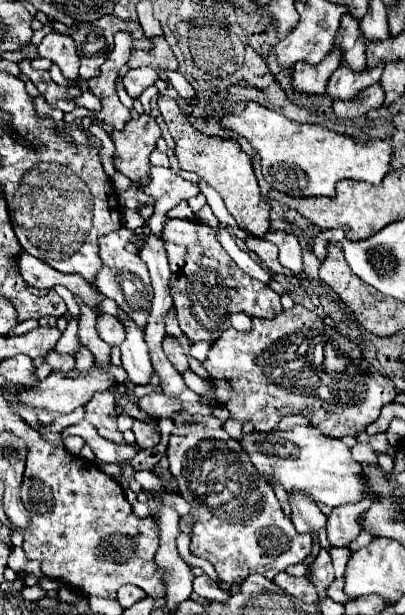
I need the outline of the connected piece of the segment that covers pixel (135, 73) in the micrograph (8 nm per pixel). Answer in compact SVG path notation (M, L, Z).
M135 68L129 70L127 76L123 78L123 86L127 90L127 94L135 100L139 98L149 86L153 86L157 82L157 72L153 68Z

